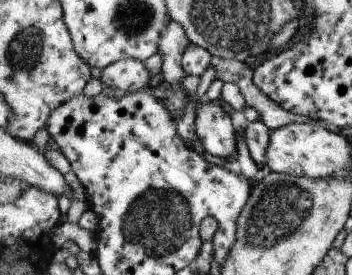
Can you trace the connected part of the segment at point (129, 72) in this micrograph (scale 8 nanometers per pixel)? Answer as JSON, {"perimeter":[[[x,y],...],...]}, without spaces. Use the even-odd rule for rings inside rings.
{"perimeter":[[[123,59],[104,68],[99,79],[109,92],[117,89],[136,93],[154,83],[154,75],[142,60]]]}

